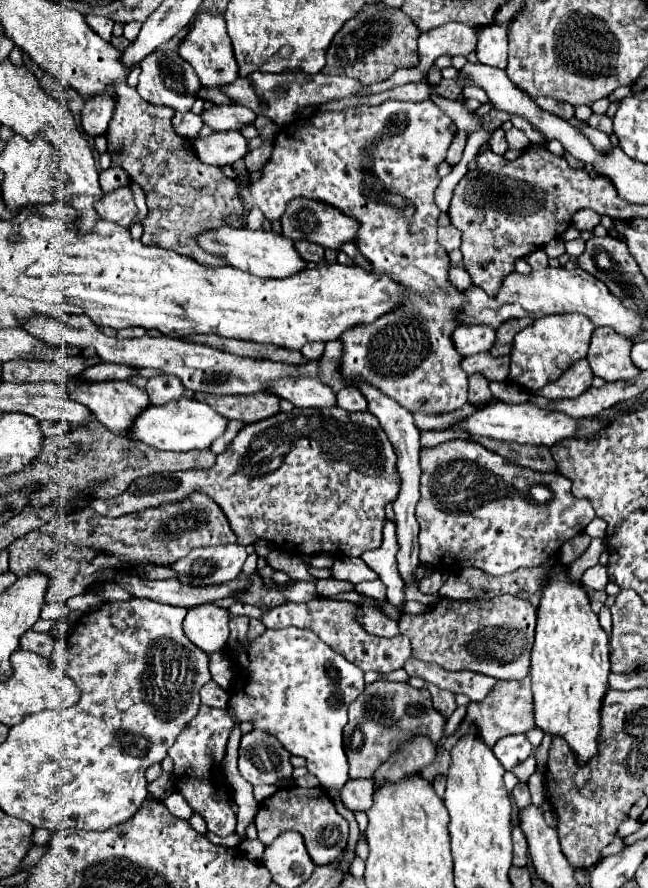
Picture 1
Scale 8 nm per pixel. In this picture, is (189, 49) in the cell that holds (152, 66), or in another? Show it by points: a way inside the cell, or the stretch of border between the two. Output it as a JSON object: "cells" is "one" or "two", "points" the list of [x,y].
{"cells":"two","points":[[176,51],[195,70],[195,73],[197,73],[199,79],[201,80],[202,86]]}

